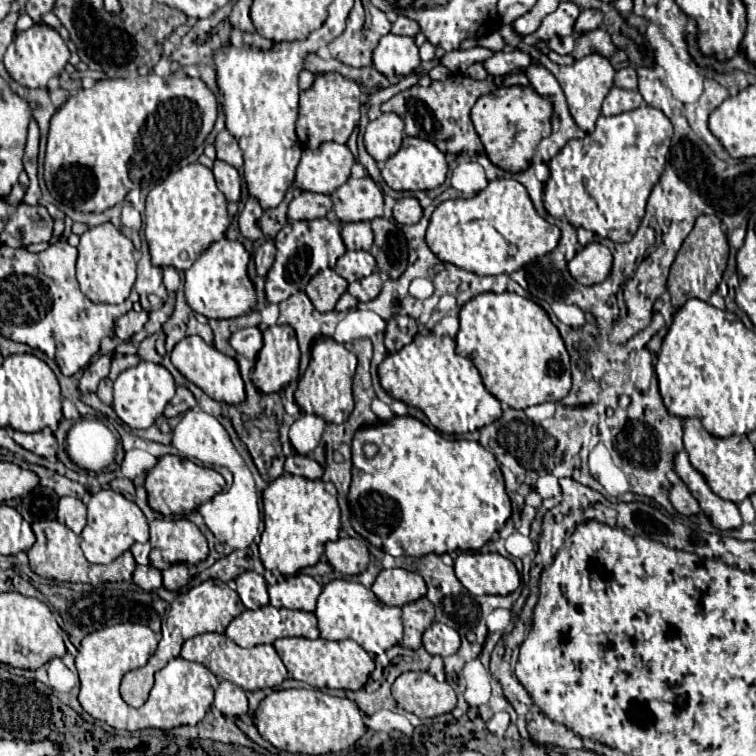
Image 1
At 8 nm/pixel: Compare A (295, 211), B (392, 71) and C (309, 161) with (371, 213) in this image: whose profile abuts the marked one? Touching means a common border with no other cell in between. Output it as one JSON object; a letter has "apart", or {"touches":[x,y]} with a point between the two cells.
{"A":{"touches":[332,203]},"B":"apart","C":{"touches":[339,186]}}

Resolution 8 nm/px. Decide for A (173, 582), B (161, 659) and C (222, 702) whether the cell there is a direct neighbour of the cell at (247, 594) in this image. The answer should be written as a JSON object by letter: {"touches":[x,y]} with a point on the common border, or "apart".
{"A":"apart","B":{"touches":[239,597]},"C":"apart"}

